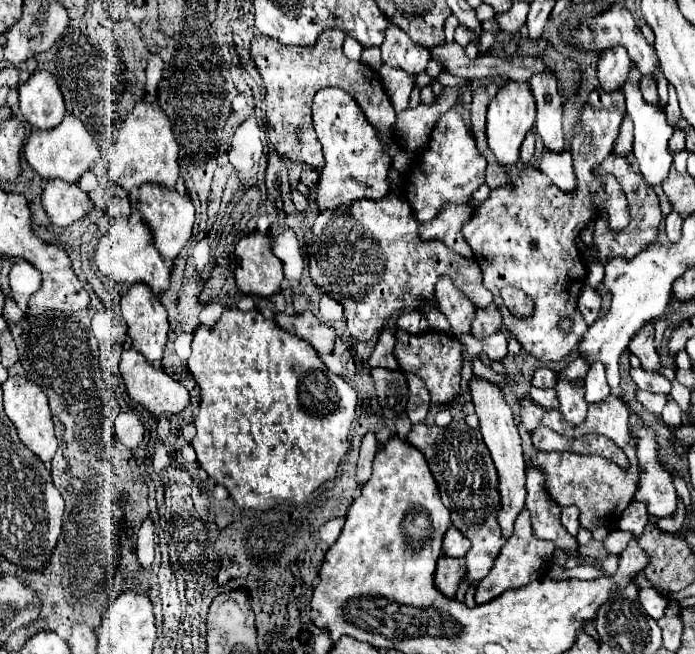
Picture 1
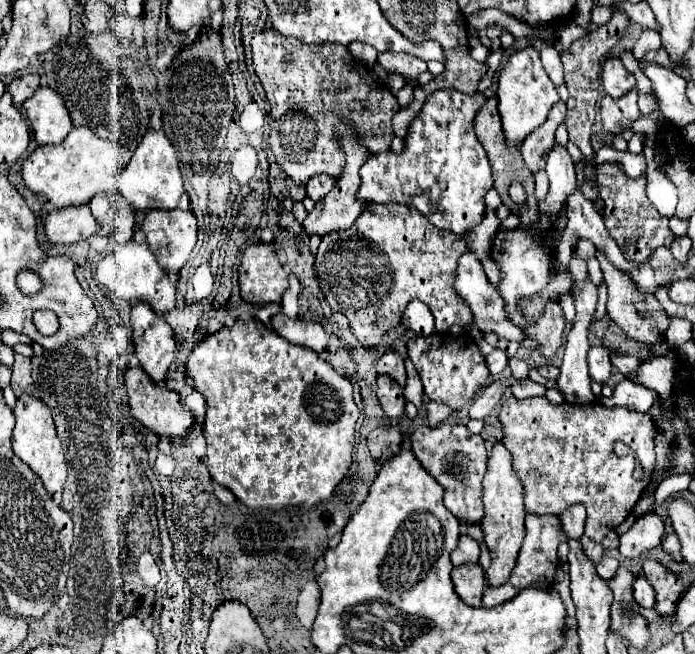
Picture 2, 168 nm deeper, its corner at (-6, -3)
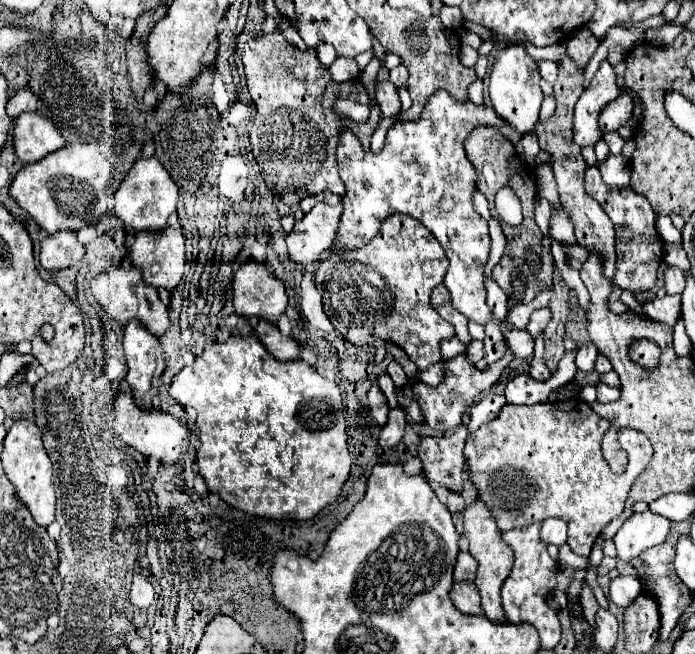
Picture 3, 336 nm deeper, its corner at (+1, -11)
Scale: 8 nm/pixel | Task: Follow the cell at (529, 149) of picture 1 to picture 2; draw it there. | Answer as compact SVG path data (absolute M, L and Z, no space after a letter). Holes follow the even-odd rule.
M559 100L557 104L553 104L547 120L543 126L535 128L531 132L531 136L527 136L527 140L523 140L521 144L521 154L525 164L531 168L531 172L541 172L545 170L545 160L547 160L547 152L553 148L553 140L555 140L555 130L557 126L563 122L565 118L565 102Z

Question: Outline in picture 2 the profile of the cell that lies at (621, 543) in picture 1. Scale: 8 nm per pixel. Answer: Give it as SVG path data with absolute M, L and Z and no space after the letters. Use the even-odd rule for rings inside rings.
M647 512L637 518L637 522L621 534L619 552L625 558L639 558L643 552L661 544L665 524L655 512Z

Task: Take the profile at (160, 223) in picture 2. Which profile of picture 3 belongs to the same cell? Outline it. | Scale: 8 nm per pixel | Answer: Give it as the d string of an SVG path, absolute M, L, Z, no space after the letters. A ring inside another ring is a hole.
M180 230L138 232L130 246L130 260L142 268L146 284L172 290L184 272L184 234Z

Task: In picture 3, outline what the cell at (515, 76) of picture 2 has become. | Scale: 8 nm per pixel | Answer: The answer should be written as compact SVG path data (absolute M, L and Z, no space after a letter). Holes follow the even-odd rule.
M510 44L496 54L496 62L490 74L490 100L494 112L516 132L528 134L536 126L544 94L540 90L540 74L536 60L530 58L520 44Z

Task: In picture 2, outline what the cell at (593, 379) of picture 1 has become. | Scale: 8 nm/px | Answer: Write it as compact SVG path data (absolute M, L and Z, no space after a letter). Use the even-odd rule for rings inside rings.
M593 346L587 354L587 364L591 378L599 384L605 384L611 374L611 362L609 362L609 348L605 346Z

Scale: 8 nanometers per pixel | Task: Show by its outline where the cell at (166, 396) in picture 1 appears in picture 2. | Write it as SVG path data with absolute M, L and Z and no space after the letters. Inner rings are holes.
M129 368L125 372L125 388L129 396L131 416L153 434L165 436L165 438L179 438L193 426L193 416L191 412L185 412L185 408L181 406L179 394L175 390L169 390L165 384L151 382L141 368Z

